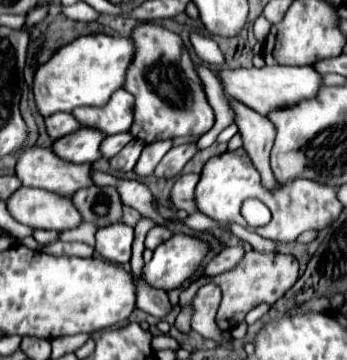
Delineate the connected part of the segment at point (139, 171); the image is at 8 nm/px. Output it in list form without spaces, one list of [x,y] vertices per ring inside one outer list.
[[[172,140],[166,142],[154,142],[154,144],[146,144],[136,166],[134,166],[134,174],[136,176],[150,176],[156,168],[156,164],[162,160],[162,156],[172,148]]]

